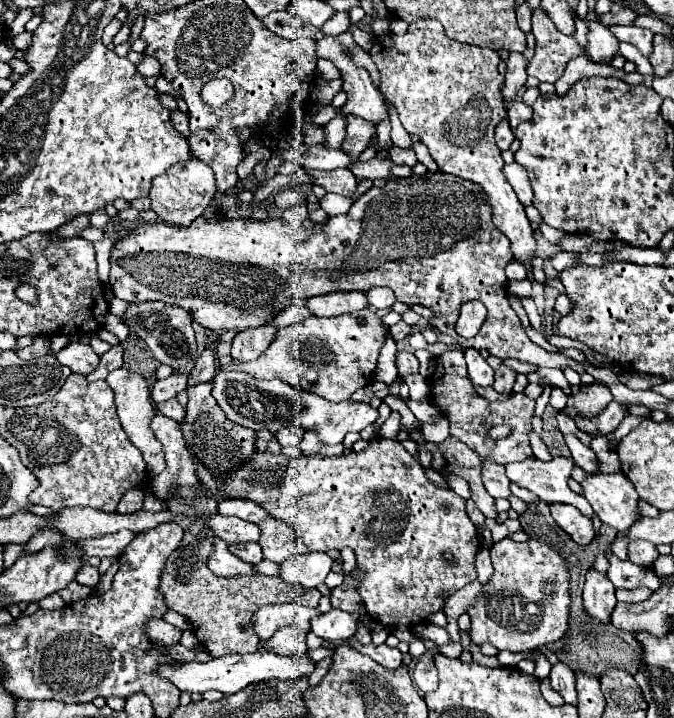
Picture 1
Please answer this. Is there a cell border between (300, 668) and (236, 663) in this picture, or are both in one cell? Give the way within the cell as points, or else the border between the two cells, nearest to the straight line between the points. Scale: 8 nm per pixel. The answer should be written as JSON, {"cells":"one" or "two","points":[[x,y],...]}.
{"cells":"one","points":[[268,664]]}

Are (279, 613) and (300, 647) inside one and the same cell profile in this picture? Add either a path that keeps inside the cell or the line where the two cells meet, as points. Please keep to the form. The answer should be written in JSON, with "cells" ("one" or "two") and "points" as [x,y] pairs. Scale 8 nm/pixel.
{"cells":"two","points":[[265,643],[267,639],[272,638],[272,636],[274,636],[274,634],[279,629],[282,629],[286,626],[295,626],[299,629],[307,631]]}

